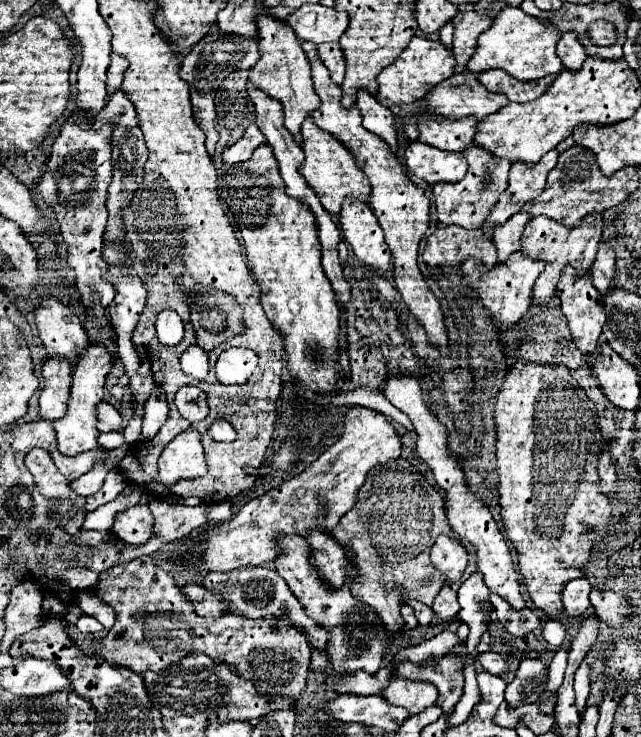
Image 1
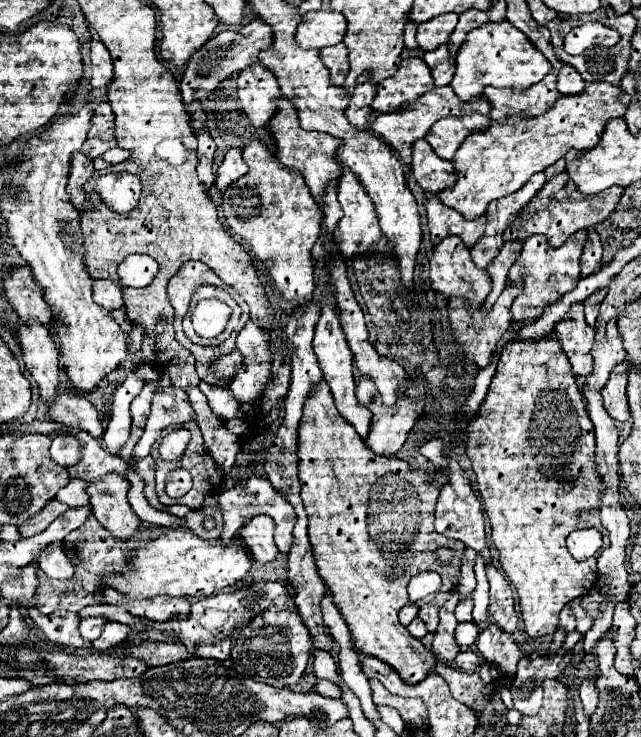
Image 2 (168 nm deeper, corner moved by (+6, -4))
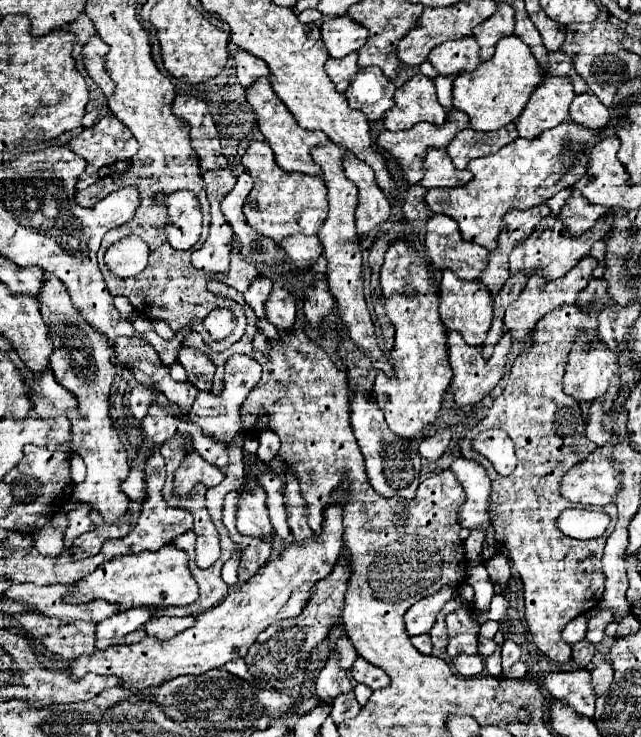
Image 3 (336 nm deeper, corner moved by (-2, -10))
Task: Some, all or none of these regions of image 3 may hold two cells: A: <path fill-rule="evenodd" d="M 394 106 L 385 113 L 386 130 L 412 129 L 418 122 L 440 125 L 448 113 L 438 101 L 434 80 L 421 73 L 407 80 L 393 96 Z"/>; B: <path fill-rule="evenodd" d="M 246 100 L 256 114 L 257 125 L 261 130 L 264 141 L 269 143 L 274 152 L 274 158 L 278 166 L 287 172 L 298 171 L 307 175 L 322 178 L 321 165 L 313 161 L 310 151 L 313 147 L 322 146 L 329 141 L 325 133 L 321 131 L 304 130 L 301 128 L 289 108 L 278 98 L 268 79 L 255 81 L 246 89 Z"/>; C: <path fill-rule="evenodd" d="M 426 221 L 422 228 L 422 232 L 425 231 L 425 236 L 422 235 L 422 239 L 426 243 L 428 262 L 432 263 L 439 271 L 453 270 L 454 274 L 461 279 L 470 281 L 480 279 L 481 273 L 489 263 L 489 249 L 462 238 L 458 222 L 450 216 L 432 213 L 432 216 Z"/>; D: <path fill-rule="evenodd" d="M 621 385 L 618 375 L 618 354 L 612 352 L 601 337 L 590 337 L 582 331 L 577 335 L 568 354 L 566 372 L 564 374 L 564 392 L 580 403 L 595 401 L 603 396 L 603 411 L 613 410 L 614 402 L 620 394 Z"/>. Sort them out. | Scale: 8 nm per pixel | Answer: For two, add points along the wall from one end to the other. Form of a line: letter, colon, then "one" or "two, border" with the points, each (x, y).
A: one
B: one
C: one
D: one

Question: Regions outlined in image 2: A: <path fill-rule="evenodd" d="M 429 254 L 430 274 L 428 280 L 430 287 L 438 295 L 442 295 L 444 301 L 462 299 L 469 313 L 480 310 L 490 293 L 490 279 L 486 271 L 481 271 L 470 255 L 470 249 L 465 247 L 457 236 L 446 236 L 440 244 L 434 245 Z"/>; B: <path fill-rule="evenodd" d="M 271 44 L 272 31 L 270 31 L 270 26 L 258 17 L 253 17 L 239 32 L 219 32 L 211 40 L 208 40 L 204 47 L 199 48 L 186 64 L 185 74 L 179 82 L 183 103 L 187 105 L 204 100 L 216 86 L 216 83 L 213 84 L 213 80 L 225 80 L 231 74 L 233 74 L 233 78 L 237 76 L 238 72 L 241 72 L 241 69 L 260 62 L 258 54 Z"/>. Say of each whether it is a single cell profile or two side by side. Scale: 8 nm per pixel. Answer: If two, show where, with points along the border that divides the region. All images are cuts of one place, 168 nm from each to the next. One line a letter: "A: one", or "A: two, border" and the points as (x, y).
A: one
B: one

